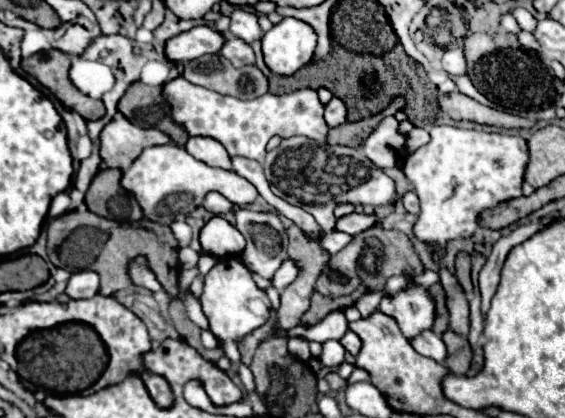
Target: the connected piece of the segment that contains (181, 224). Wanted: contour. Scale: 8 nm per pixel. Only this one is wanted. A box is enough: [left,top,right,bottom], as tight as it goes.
[170,220,192,248]

